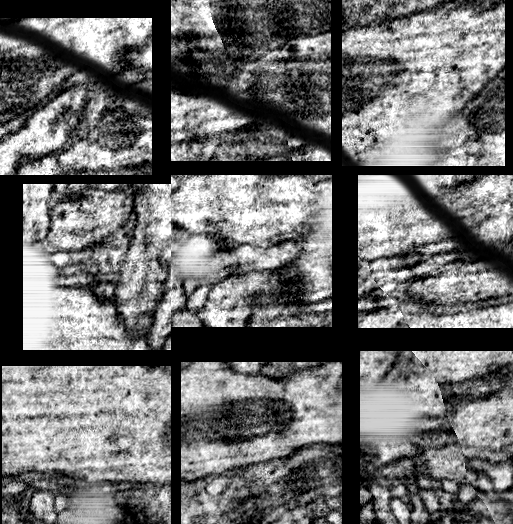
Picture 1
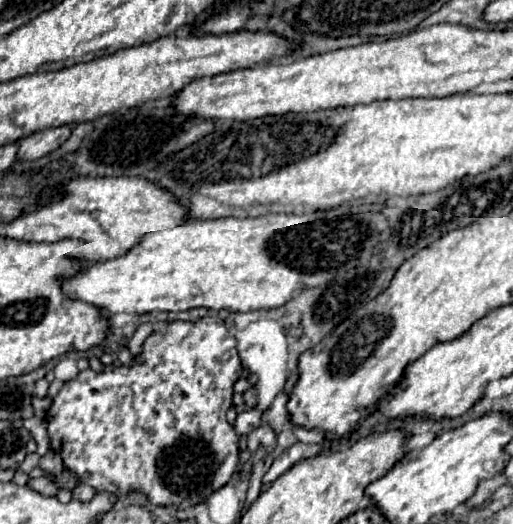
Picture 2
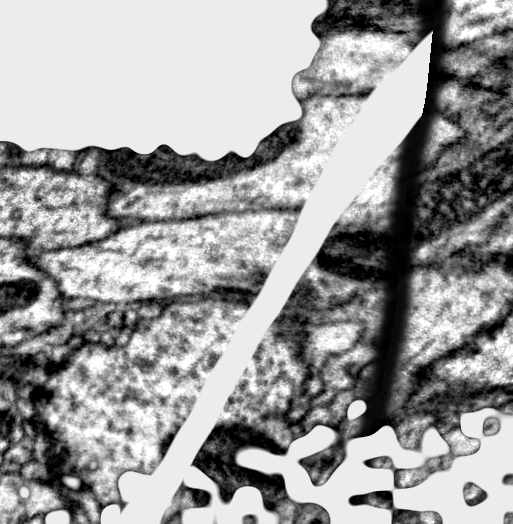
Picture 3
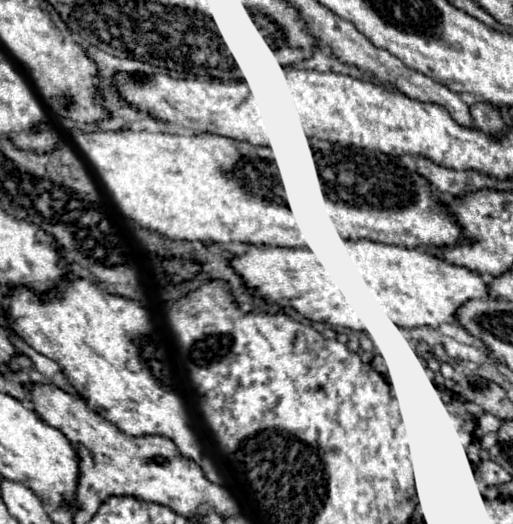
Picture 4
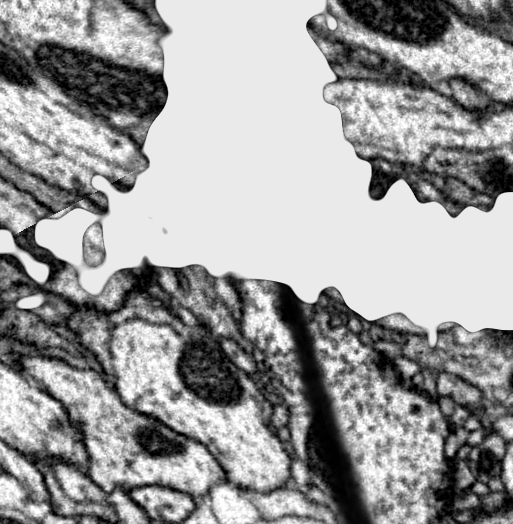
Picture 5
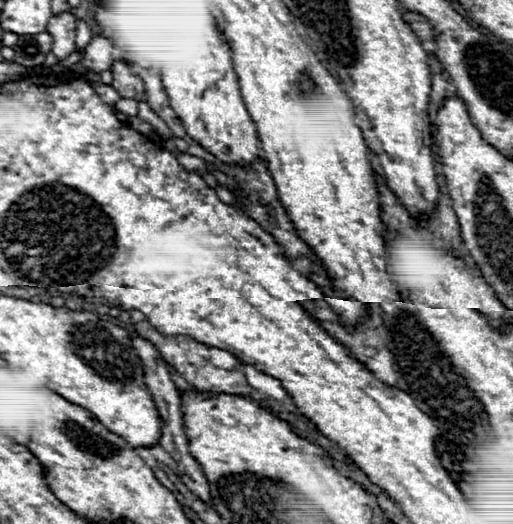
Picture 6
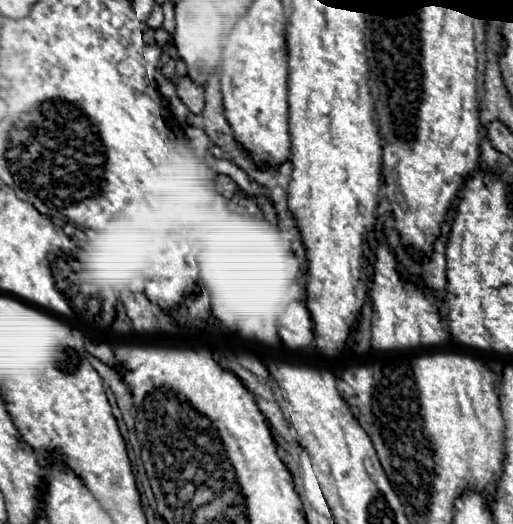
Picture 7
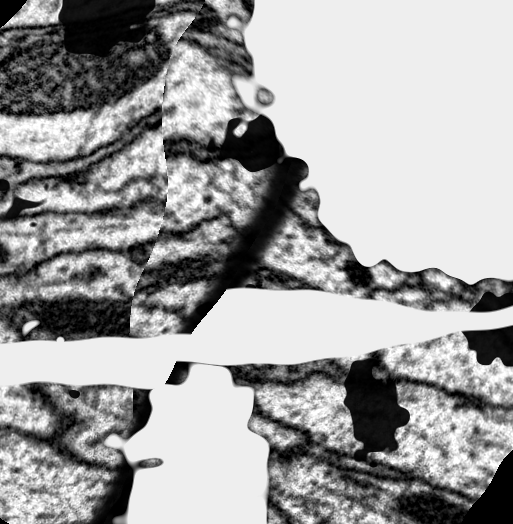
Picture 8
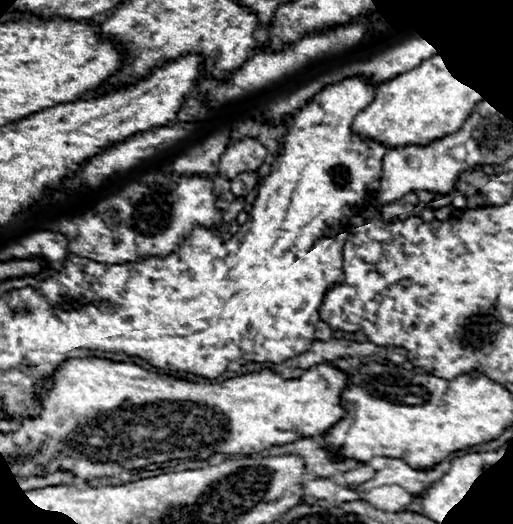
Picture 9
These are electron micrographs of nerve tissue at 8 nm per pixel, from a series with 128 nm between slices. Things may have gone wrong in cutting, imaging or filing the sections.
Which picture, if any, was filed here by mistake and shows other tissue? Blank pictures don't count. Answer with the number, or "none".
1

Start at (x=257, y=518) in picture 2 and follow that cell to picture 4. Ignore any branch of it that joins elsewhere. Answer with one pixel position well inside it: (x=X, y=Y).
(x=114, y=466)

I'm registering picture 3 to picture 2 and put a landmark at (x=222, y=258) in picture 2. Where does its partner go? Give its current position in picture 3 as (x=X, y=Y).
(x=240, y=248)

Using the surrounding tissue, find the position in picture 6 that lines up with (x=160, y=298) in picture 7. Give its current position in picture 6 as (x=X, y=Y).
(x=166, y=315)

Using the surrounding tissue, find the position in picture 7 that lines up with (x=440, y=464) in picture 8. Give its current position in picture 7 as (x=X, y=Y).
(x=348, y=33)

